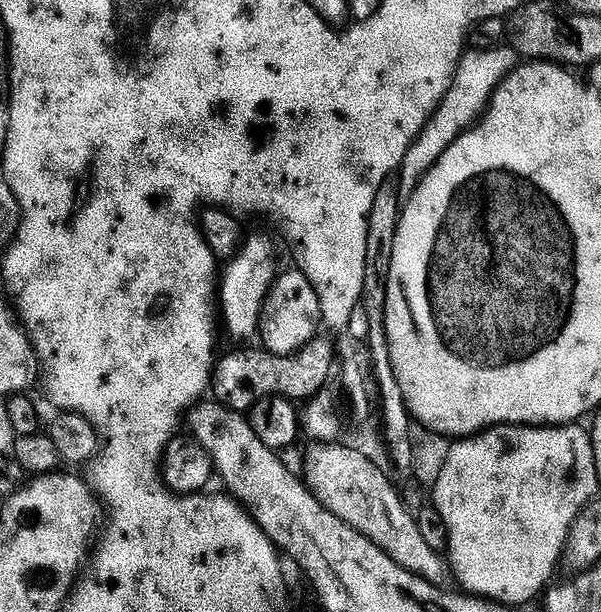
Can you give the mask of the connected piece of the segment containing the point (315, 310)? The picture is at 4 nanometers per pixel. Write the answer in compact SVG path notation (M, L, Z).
M291 269L277 276L273 285L270 286L269 293L266 294L266 300L262 305L262 312L258 318L257 338L262 339L261 346L272 352L273 355L295 355L304 345L308 345L319 334L318 327L322 323L322 310L316 289L308 277L297 269Z

